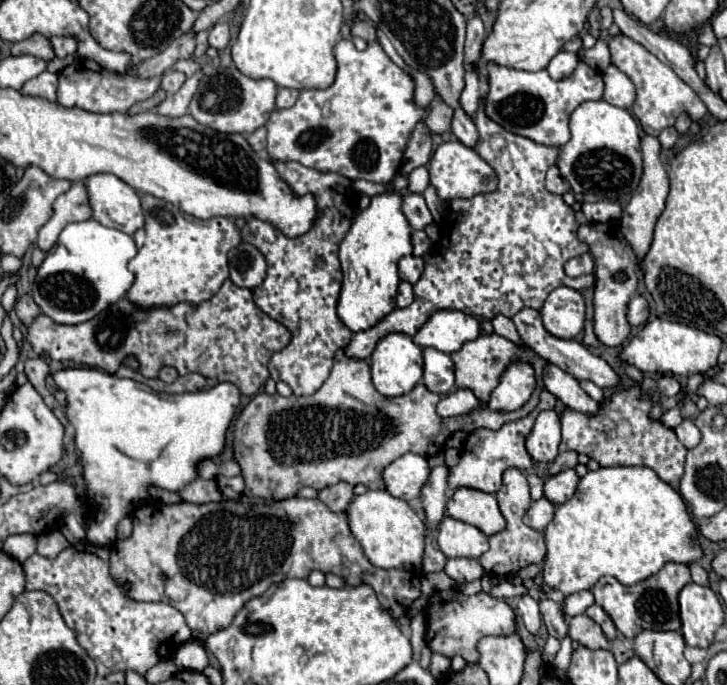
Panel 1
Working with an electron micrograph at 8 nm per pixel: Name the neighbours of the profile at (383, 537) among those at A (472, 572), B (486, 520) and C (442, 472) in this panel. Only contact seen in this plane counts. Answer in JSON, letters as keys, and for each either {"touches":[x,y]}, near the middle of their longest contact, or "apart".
{"A":"apart","B":"apart","C":{"touches":[425,524]}}

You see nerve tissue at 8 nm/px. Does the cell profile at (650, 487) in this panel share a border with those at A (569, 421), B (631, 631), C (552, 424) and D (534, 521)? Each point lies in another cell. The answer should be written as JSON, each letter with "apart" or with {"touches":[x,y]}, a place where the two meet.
{"A":{"touches":[645,466]},"B":{"touches":[643,579]},"C":"apart","D":{"touches":[551,521]}}

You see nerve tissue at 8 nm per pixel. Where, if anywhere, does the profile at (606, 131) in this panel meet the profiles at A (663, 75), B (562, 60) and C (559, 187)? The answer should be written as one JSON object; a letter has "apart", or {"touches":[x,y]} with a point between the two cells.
{"A":{"touches":[636,120]},"B":"apart","C":{"touches":[563,178]}}

